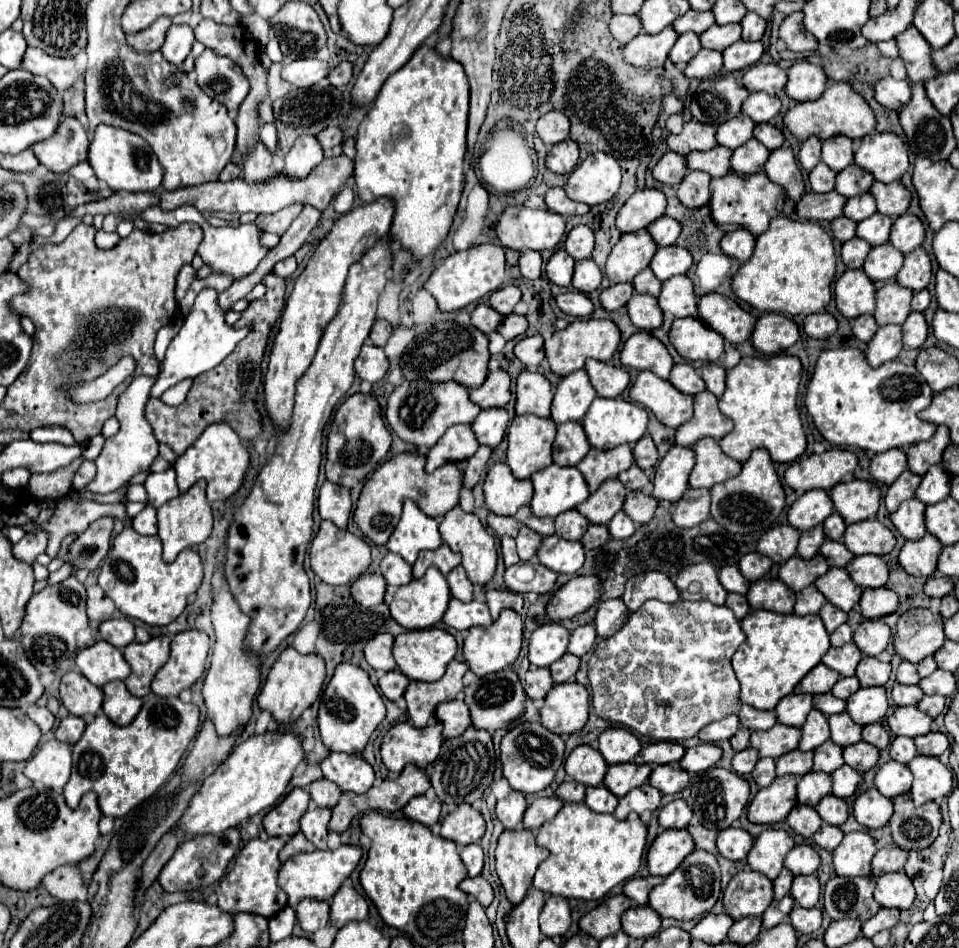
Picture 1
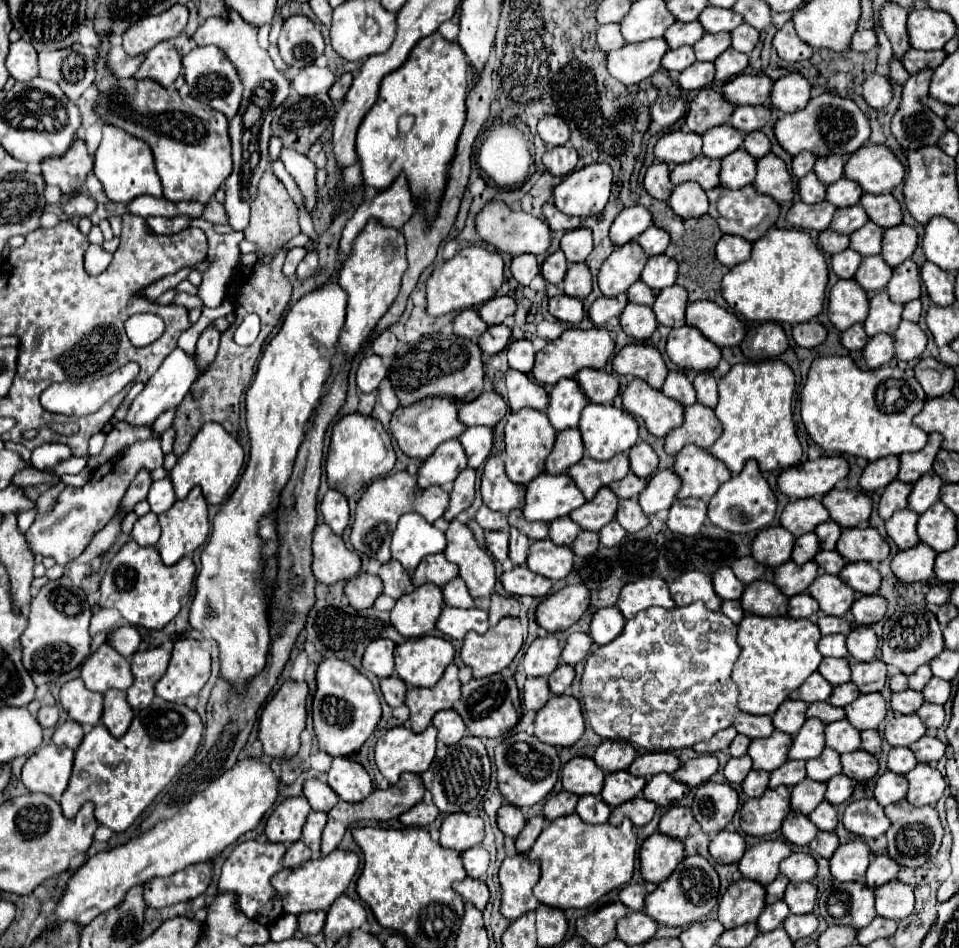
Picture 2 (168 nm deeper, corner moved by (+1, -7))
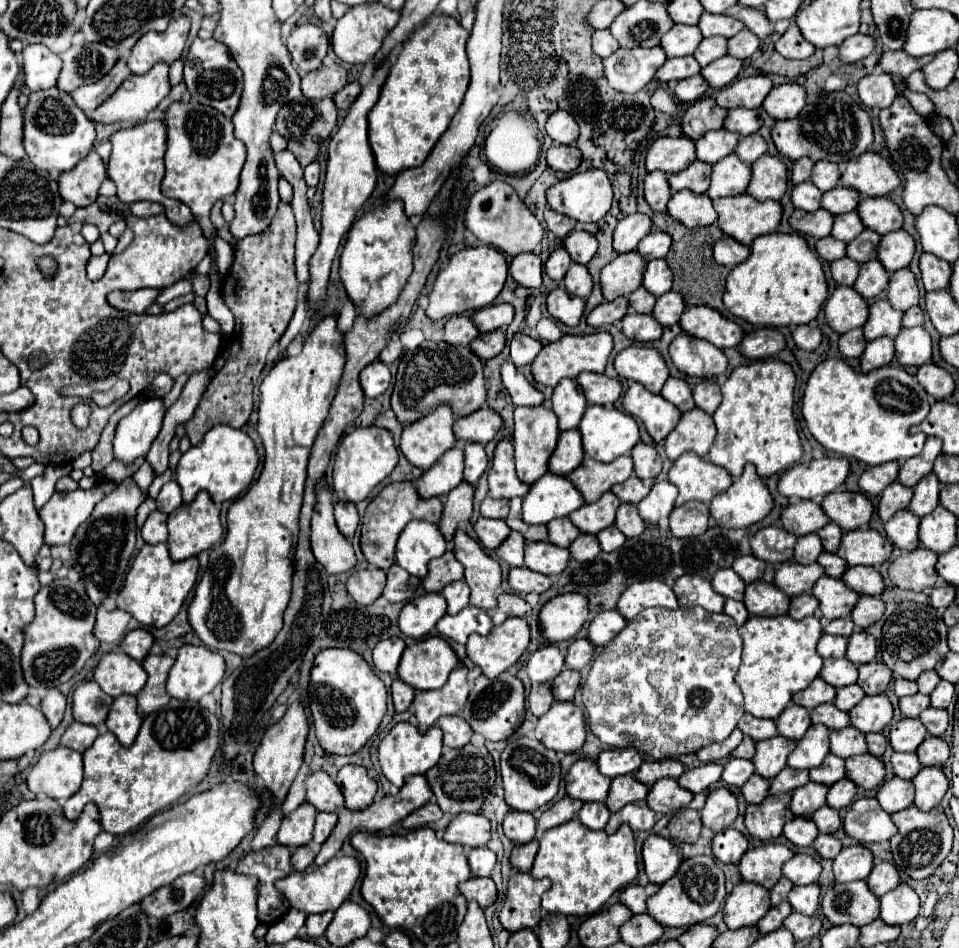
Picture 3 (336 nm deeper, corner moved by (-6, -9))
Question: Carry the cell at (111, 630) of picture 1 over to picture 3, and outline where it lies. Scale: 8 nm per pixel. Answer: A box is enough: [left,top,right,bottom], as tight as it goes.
[119,629,153,661]

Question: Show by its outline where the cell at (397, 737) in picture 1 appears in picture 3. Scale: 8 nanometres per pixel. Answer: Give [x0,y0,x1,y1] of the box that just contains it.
[379,723,443,787]

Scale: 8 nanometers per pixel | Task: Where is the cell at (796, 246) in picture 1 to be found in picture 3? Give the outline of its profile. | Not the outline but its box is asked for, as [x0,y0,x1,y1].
[723,233,827,327]

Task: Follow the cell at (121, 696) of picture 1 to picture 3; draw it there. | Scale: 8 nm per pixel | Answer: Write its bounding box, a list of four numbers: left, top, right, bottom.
[105,695,141,747]

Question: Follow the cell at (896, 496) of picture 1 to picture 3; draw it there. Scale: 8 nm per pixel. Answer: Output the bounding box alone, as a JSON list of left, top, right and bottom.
[879,483,913,521]

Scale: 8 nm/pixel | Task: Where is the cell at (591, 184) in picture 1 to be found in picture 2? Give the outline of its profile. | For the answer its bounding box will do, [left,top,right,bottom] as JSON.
[554,163,612,219]

